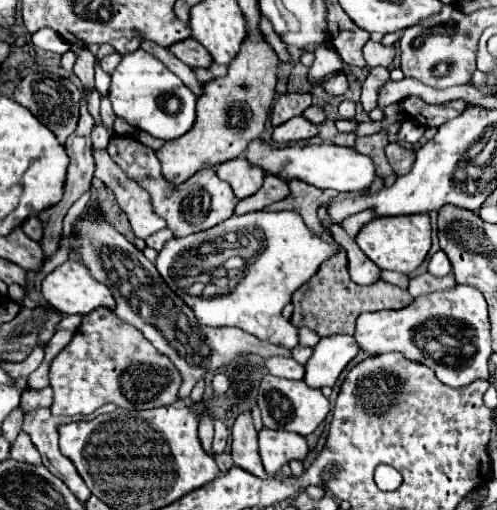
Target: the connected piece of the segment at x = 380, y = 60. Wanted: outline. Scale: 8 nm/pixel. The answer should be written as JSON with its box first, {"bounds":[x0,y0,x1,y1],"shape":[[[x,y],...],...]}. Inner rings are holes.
{"bounds":[363,41,395,69],"shape":[[[369,41],[363,49],[363,55],[365,55],[365,61],[369,67],[385,67],[387,69],[395,57],[395,51],[383,51],[381,43]]]}

